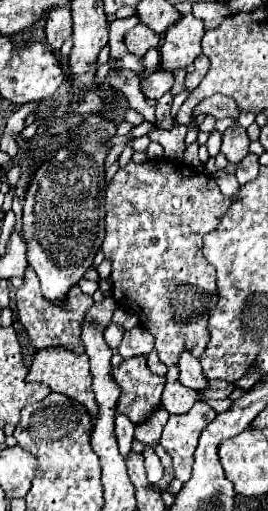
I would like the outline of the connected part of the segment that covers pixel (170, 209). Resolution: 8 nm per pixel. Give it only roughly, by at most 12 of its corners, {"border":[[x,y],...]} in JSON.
{"border":[[129,162],[107,186],[113,298],[159,360],[205,352],[213,176]]}

